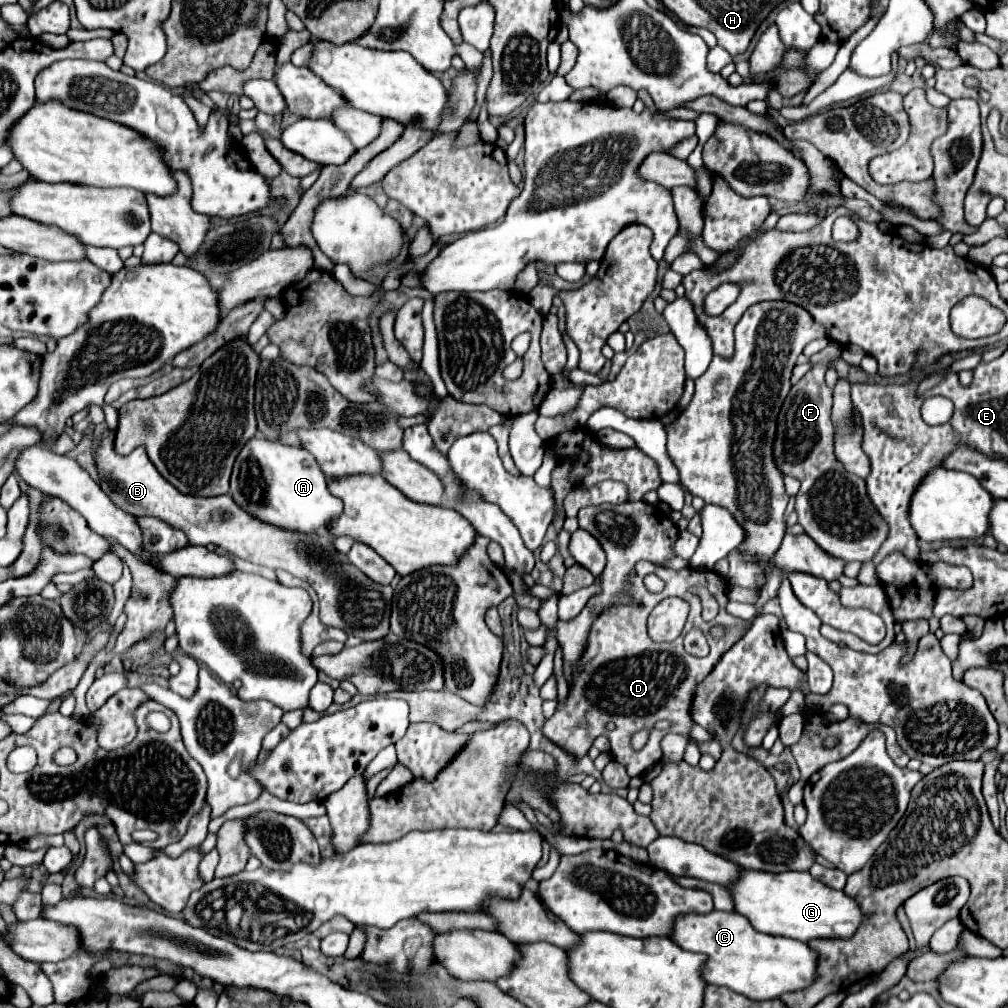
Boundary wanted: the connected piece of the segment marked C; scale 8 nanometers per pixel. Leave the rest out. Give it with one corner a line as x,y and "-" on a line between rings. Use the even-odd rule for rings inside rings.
709,912
709,914
689,914
681,916
673,930
673,942
681,948
687,948
689,952
701,952
707,954
709,960
703,968
703,976
709,984
727,986
737,994
743,994
751,1000
773,1000
787,992
797,992
803,988
809,988
817,978
817,964
819,954
811,950
807,944
801,944
799,940
785,938
785,936
771,936
765,932
757,932
751,922
737,914
737,912

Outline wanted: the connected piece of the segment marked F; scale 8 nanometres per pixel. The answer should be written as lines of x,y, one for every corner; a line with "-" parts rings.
829,344
811,356
815,364
789,392
777,416
777,432
773,440
773,460
783,476
795,476
801,488
795,496
795,512
805,528
825,552
843,560
869,562
889,536
887,520
873,506
863,478
849,474
833,456
833,424
831,424
831,390
825,384
829,360
841,350

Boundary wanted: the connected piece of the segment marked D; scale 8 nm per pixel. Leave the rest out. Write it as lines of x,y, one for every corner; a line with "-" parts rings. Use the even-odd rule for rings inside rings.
641,562
637,564
637,568
633,570
633,584
629,588
629,594
631,596
637,596
637,600
641,600
643,606
617,606
613,610
605,610
593,624
591,632
589,632
589,648
585,652
585,660
581,660
581,664
577,666
577,672
573,676
573,688
569,690
569,698
557,706
555,714
545,722
543,726
543,734
553,740
555,744
559,744
561,748
573,752
575,756
583,756
587,752
587,748
591,748
591,742
593,738
597,738
599,734
607,736
609,742
611,742
611,756
613,760
617,760
619,764
625,766
627,774
629,776
641,776
647,768
655,766
659,760
661,760
661,748
659,748
659,742
661,738
667,734
667,732
677,732
681,736
685,736
689,742
697,744
697,740
691,738
691,728
693,728
693,718
691,718
691,706
693,706
693,698
695,698
695,688
699,682
705,680
705,676
713,670
713,666
719,662
719,658
737,642
745,636
745,630
747,630
747,620
743,618
737,618
737,616
731,616
727,612
727,602
729,602
729,596
727,596
727,580
717,574
715,570
709,570
709,572
701,572
701,570
695,570
695,568
683,568
683,570
671,570
671,568
663,568
663,566
657,566
653,562
-
647,574
657,574
663,582
665,582
665,588
657,594
649,592
643,584
643,578
-
695,586
705,586
713,596
715,600
719,602
719,614
715,616
715,624
723,624
725,626
725,638
721,640
713,640
709,636
709,628
711,628
711,622
703,622
701,618
701,598
697,594
691,592
691,588
-
669,596
679,596
683,600
687,600
691,604
691,610
689,610
689,618
687,618
687,624
685,624
685,630
683,632
689,632
691,628
699,628
705,636
707,636
707,642
711,644
711,652
707,658
693,658
691,654
685,652
683,648
683,640
675,640
675,642
653,642
649,636
647,636
647,616
651,612
651,604
659,604
661,600
669,598
-
659,720
669,720
673,722
673,726
669,730
655,730
655,722
-
613,722
615,724
615,730
607,730
605,724
-
639,730
647,730
649,732
649,740
647,744
641,748
641,750
633,750
631,746
631,738
635,732

